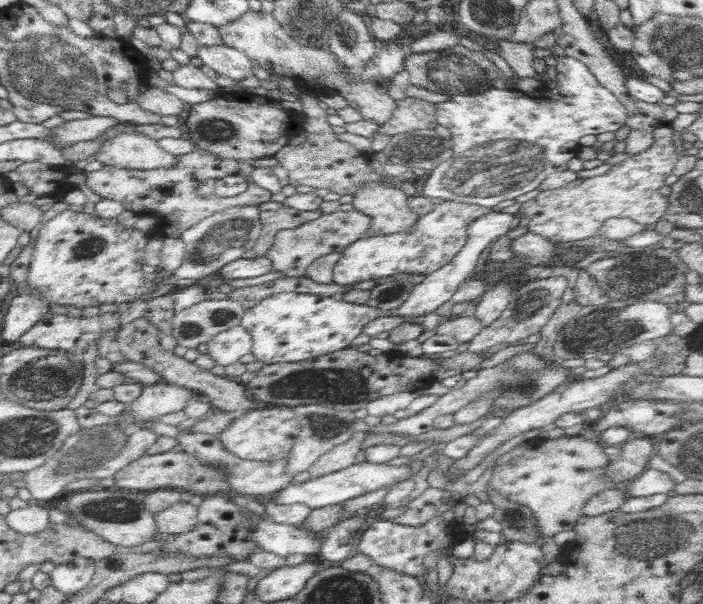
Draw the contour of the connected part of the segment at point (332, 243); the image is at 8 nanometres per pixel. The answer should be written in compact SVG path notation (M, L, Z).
M337 210L329 214L322 214L316 220L307 222L294 230L280 230L272 247L266 252L265 258L272 261L272 271L281 272L284 277L306 277L307 269L318 258L338 252L341 254L350 244L367 237L371 217L364 212Z

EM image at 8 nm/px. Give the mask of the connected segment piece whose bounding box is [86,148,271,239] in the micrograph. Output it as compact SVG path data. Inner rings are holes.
M197 148L177 156L175 163L166 168L130 170L106 165L102 170L86 174L86 186L102 199L121 203L125 210L132 210L139 215L153 216L154 220L157 220L156 231L162 238L180 239L183 232L192 225L231 206L260 205L268 202L271 192L252 181L250 174L253 169L250 161L222 160L208 151ZM234 174L242 175L247 182L247 189L238 196L220 198L212 194L208 198L202 198L196 194L196 188L202 181L209 178L218 180Z

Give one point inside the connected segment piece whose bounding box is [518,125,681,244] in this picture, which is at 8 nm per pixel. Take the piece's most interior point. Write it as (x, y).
(576, 211)

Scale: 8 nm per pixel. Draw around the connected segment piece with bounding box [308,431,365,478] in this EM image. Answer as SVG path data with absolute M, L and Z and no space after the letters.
M362 431L353 434L352 438L344 444L334 446L330 452L322 454L310 468L308 472L311 478L320 478L327 474L338 472L356 464L356 456L363 452L362 440L365 433Z

